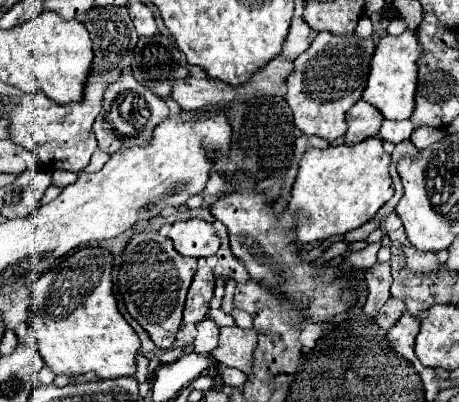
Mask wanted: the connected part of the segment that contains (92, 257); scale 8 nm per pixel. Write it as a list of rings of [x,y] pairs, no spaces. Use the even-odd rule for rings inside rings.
[[[100,246],[72,252],[50,268],[34,286],[30,330],[38,338],[42,358],[56,374],[96,372],[100,378],[134,376],[140,338],[124,320],[112,292],[114,256]]]

